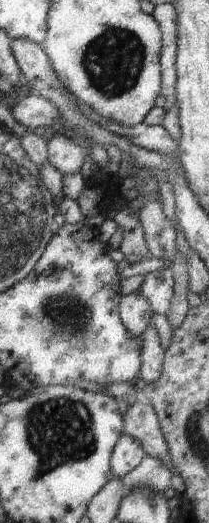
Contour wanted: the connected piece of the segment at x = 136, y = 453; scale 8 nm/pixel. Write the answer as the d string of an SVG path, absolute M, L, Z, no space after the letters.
M123 435L118 444L116 444L111 464L116 477L121 479L132 473L146 456L146 450L142 442L129 435Z

